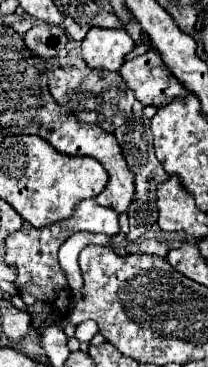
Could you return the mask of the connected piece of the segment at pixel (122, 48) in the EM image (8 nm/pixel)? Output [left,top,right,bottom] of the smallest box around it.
[82,28,134,72]

